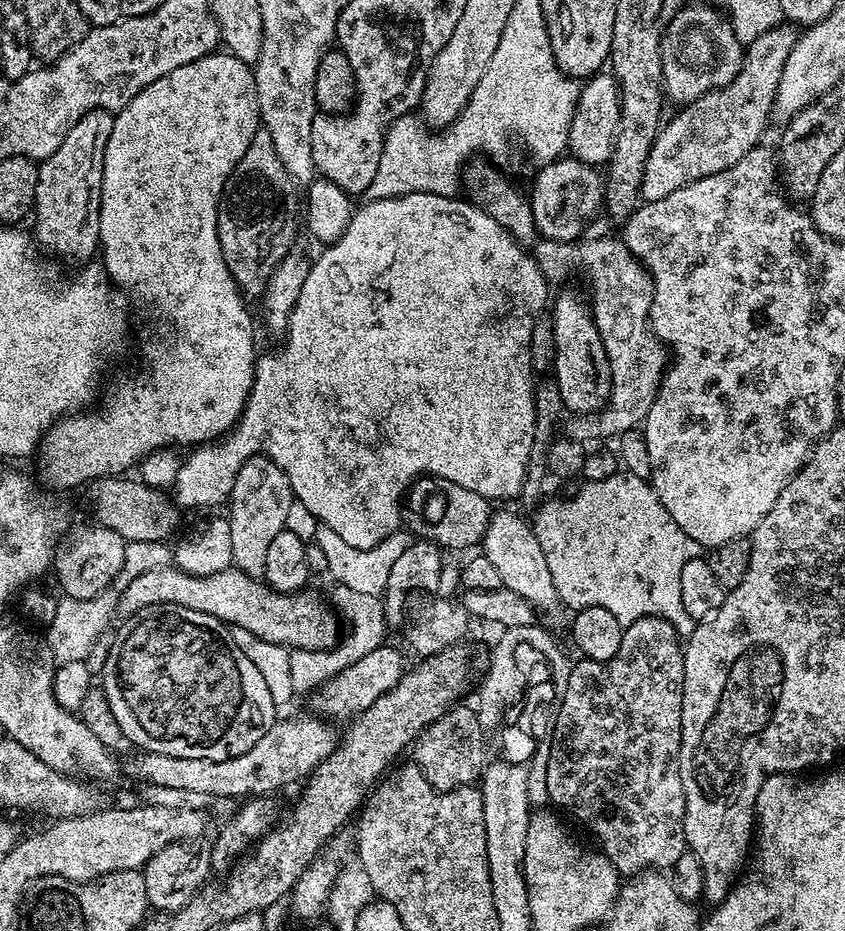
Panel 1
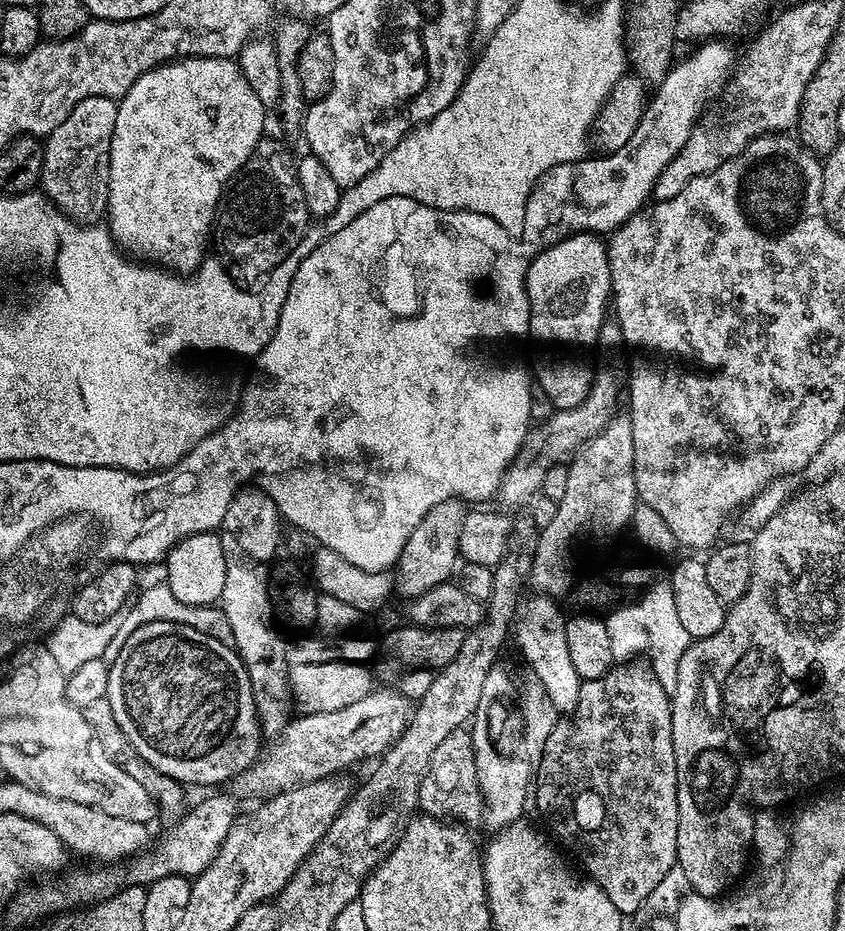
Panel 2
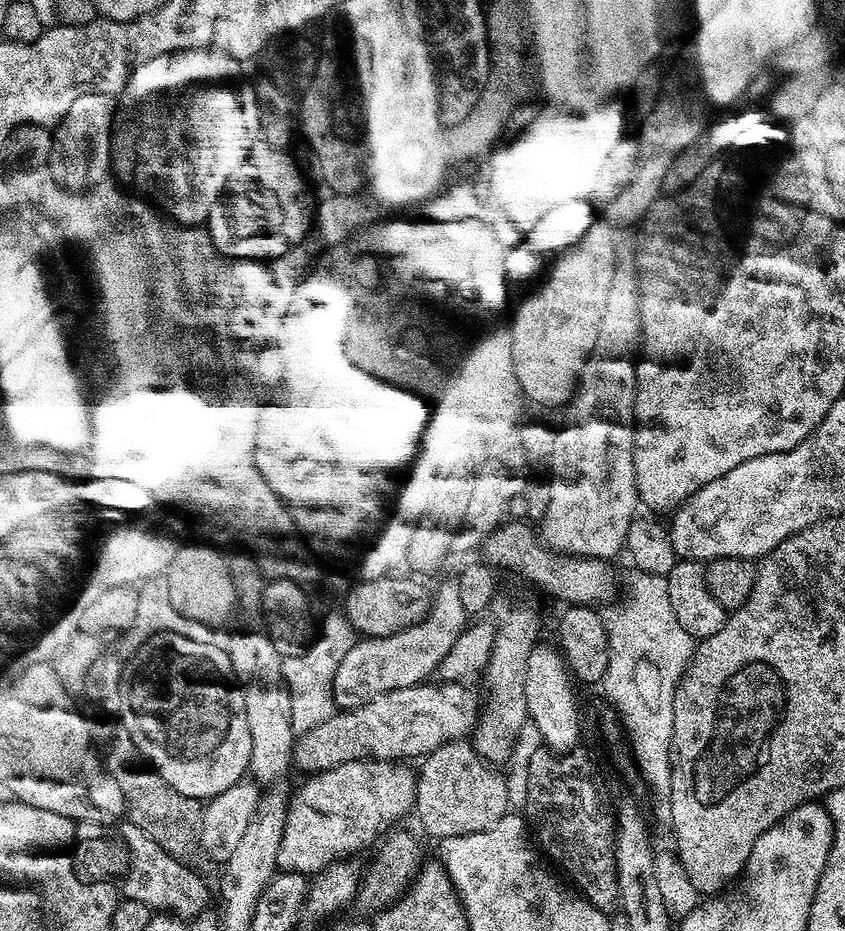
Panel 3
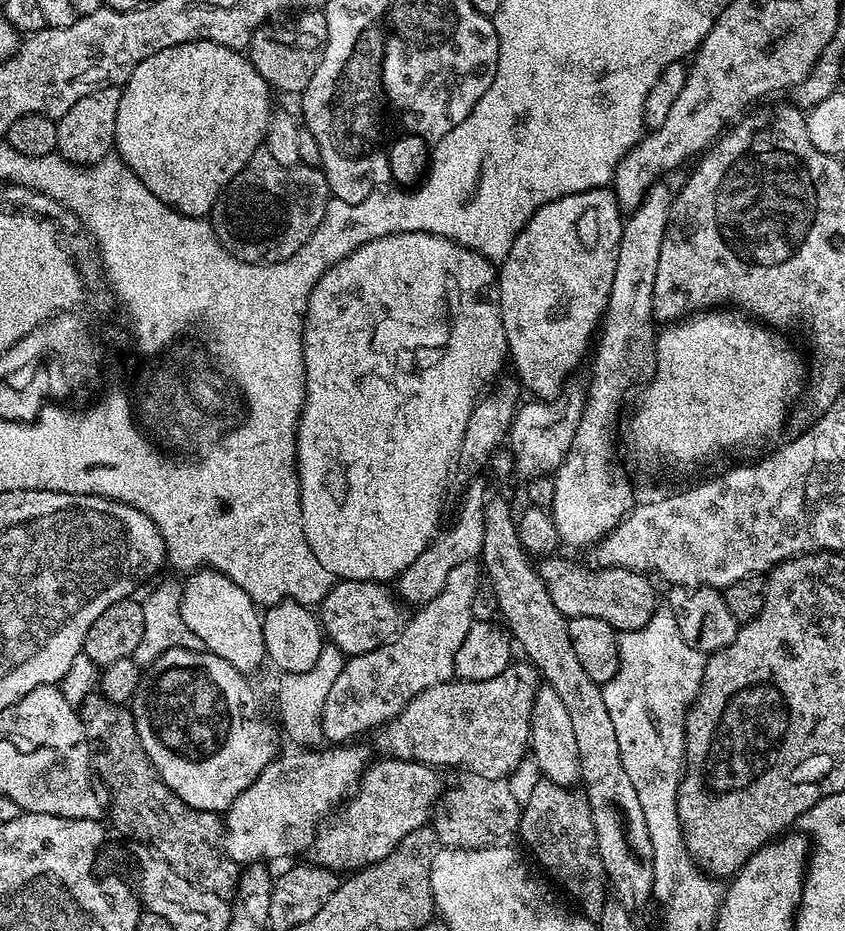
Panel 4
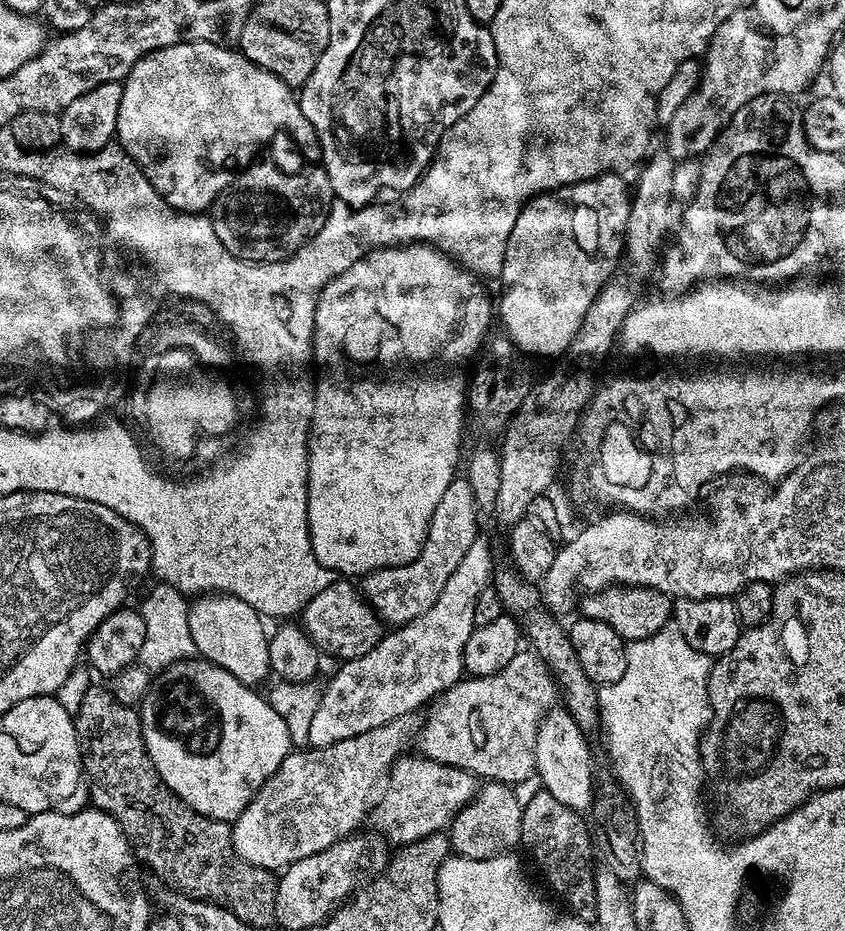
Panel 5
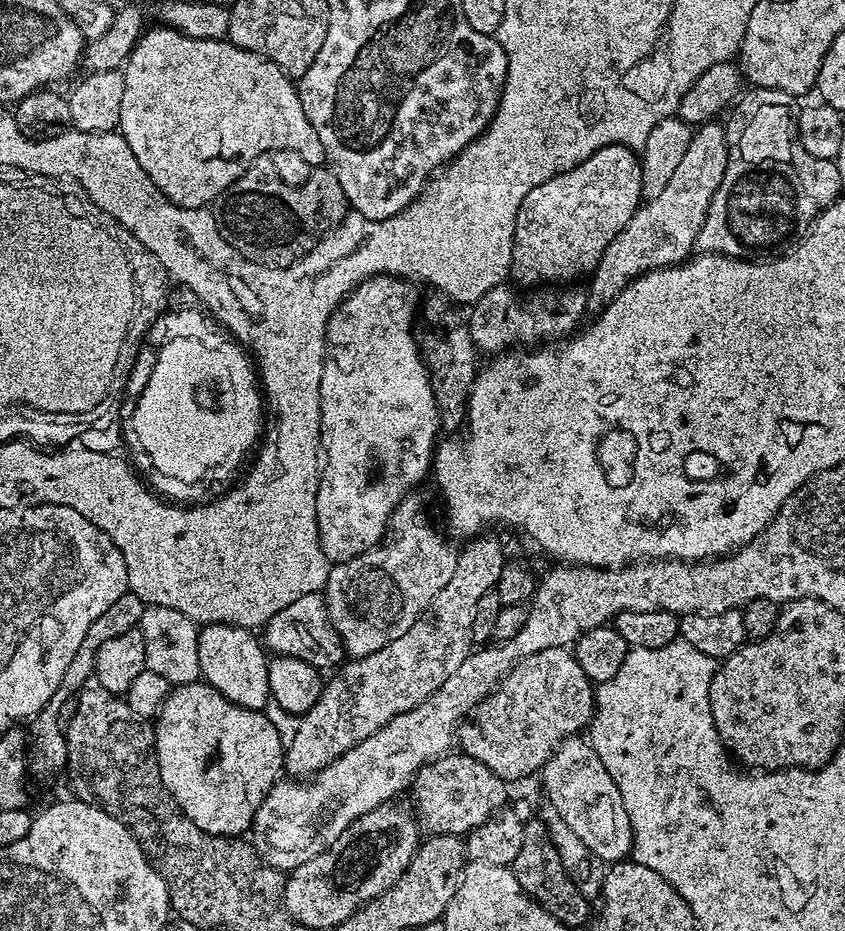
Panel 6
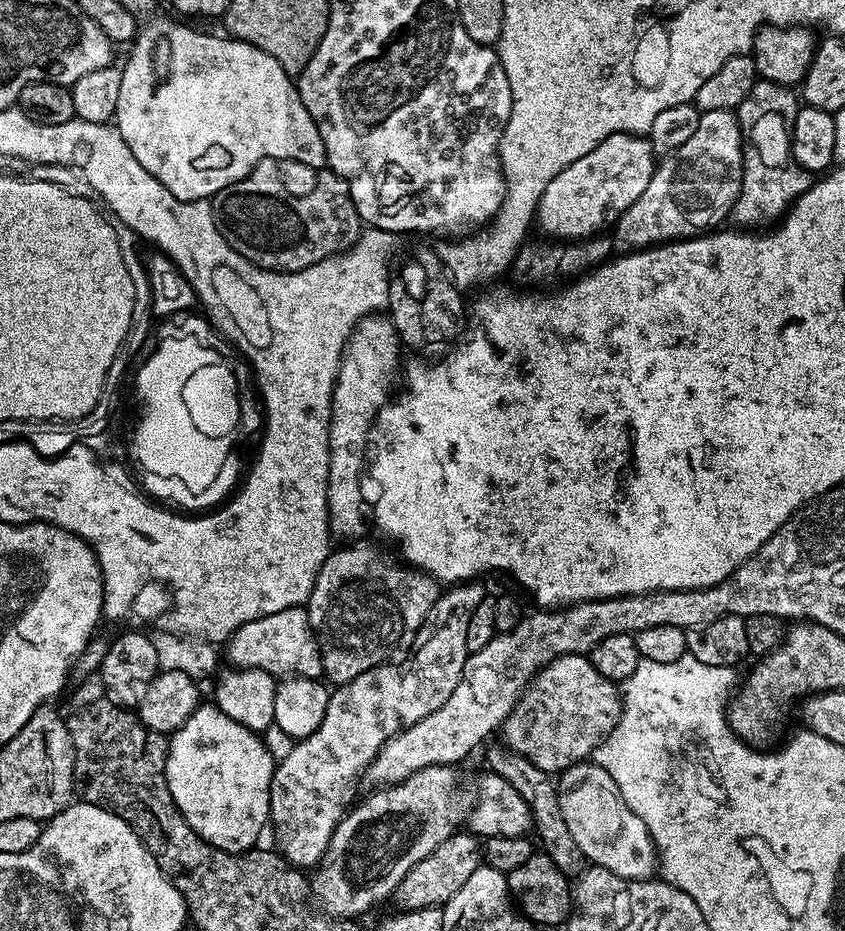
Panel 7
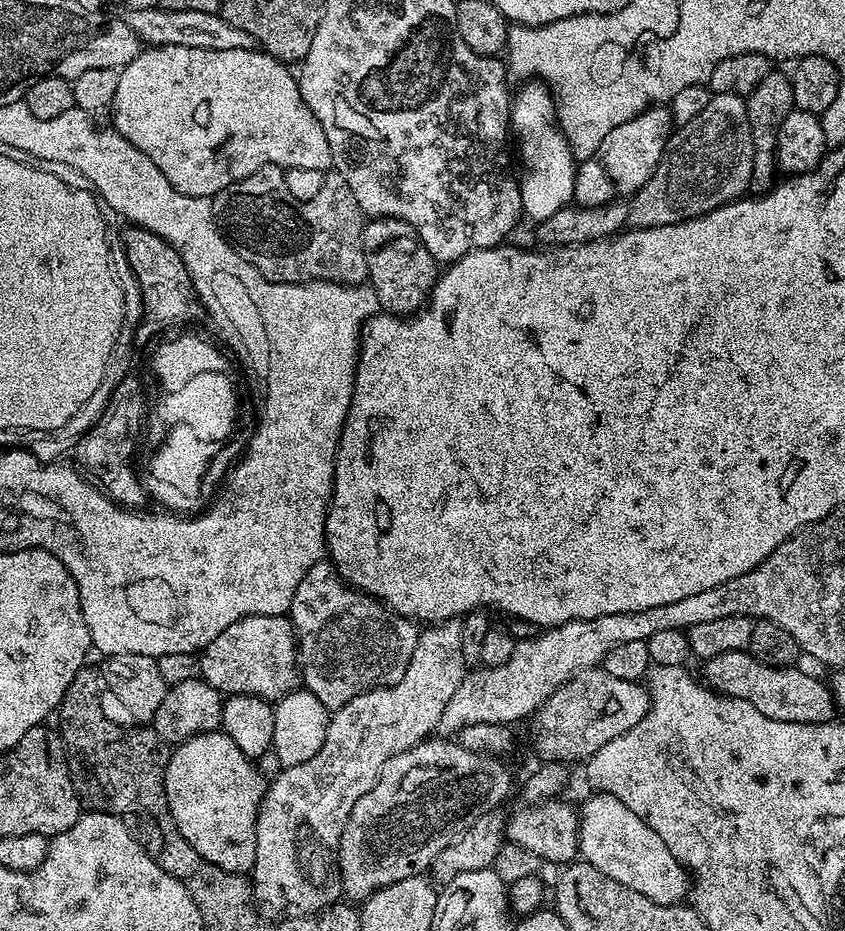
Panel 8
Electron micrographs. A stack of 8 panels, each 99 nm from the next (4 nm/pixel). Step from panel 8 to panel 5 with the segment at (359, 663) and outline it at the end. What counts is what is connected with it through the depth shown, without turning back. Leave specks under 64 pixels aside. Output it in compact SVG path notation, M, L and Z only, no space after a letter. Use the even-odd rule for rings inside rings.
M454 478L450 482L450 486L446 486L446 494L442 494L442 500L438 502L438 506L428 522L428 537L424 539L424 545L418 556L409 564L393 568L380 568L377 572L370 572L363 577L362 595L385 625L408 624L438 602L438 598L442 594L442 586L446 586L450 574L454 574L454 570L458 570L458 562L462 562L462 558L466 558L466 550L470 550L472 543L478 539L476 518L478 519L478 511L470 482L466 478Z

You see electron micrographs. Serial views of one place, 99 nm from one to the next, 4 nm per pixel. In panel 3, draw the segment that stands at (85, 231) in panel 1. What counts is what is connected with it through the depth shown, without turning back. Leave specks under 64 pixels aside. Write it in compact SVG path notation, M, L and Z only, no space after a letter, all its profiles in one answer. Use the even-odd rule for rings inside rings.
M110 92L82 94L82 98L75 100L70 106L70 110L66 110L66 114L61 118L60 123L55 125L50 158L46 165L60 187L69 188L72 192L86 192L98 182L109 179L110 169L114 164L114 121L117 116L118 100Z

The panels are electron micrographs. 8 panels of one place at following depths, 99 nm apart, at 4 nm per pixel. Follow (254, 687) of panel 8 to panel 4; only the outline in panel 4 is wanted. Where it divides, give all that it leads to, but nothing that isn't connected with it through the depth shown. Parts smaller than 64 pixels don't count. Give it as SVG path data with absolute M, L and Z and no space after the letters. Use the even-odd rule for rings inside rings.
M340 580L318 606L318 619L322 631L331 643L340 648L345 657L366 654L378 646L388 644L400 635L406 623L406 615L400 609L401 601L387 583L374 580Z

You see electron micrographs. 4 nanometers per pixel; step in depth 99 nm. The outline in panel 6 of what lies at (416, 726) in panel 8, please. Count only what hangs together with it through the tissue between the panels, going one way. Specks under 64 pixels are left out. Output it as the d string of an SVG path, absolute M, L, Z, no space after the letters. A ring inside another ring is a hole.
M481 534L469 539L465 543L468 545L459 549L450 582L446 582L446 586L438 590L430 606L426 606L418 622L414 622L414 626L410 626L410 630L402 634L402 638L394 638L390 646L382 646L382 650L374 650L374 654L349 659L335 673L337 676L325 683L318 702L314 702L312 709L299 717L294 742L284 753L284 768L289 777L308 778L313 773L321 772L331 760L336 760L343 752L362 742L362 738L370 738L374 730L386 726L390 718L418 706L423 700L429 700L434 690L438 690L438 686L442 686L442 682L446 682L446 678L450 678L450 674L454 674L454 670L462 666L462 662L474 648L470 634L470 626L474 623L474 606L478 606L478 598L482 598L482 594L495 589L506 563L503 546L488 535Z

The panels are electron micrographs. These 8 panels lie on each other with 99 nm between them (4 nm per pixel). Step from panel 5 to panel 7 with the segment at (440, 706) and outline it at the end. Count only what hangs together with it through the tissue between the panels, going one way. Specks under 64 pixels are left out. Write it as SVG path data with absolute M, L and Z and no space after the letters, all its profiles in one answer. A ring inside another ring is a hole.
M587 655L559 656L551 660L541 672L536 673L520 695L514 710L504 720L502 740L506 747L534 762L534 766L538 766L543 772L559 774L572 764L587 761L595 753L598 745L610 734L610 730L614 730L621 707L621 689L613 681L602 678L602 674L594 670Z

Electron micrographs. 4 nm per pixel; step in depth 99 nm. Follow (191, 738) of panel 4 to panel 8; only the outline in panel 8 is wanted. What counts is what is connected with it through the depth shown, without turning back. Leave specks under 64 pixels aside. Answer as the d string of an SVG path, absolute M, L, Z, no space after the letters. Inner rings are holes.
M221 735L217 744L196 752L193 756L169 755L165 770L165 794L173 820L182 838L198 852L206 862L227 872L251 873L256 860L256 816L264 801L266 781L260 776L257 765L235 745L228 735Z

